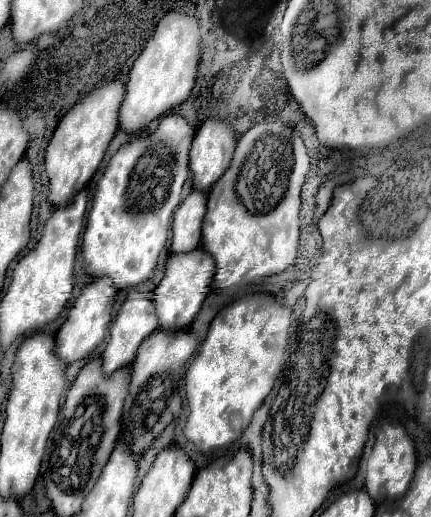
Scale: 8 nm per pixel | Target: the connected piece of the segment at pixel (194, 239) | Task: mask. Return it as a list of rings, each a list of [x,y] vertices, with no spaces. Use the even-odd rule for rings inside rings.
[[[193,190],[175,212],[171,252],[191,252],[201,246],[201,220],[205,216],[207,194]]]

